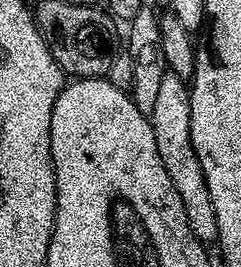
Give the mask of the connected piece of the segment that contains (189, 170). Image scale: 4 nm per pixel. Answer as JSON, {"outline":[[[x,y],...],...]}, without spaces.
{"outline":[[[167,72],[157,92],[156,102],[150,114],[151,129],[154,141],[157,142],[158,157],[182,200],[182,207],[186,212],[186,219],[190,223],[191,231],[203,243],[217,240],[217,217],[214,205],[211,204],[210,191],[206,186],[205,174],[202,173],[201,162],[198,161],[193,149],[193,138],[190,137],[190,101],[189,86],[172,72]]]}

